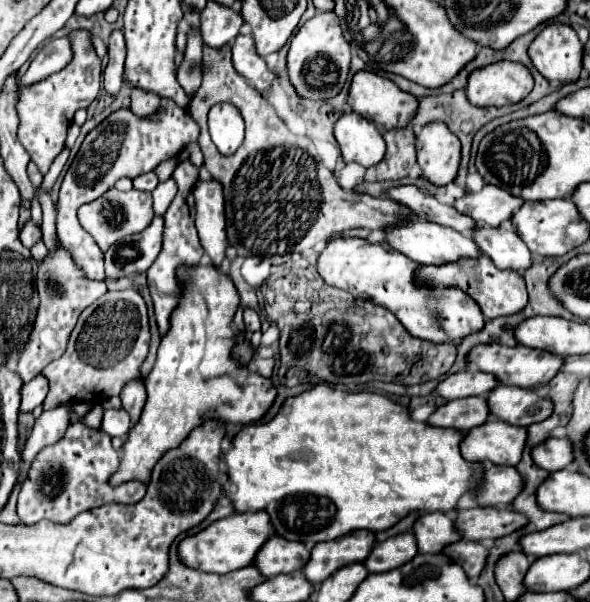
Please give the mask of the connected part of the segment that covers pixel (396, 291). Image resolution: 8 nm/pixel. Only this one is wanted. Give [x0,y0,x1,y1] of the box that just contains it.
[318,238,484,344]

